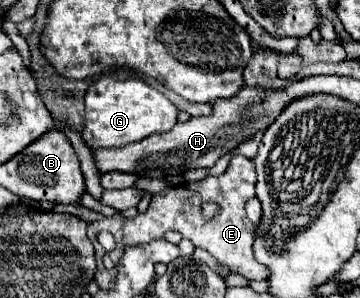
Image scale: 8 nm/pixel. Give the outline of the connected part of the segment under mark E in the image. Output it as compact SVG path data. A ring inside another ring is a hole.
M235 154L227 166L227 170L219 176L207 176L199 182L181 184L167 194L157 194L151 198L147 212L137 214L135 218L125 222L125 244L145 244L157 238L163 238L167 230L179 232L183 238L189 238L195 246L207 250L221 264L229 266L231 272L245 276L247 280L265 280L267 268L253 258L253 230L255 224L245 216L245 202L255 196L255 166L253 160ZM215 202L219 206L219 214L207 220L203 216L203 204Z

